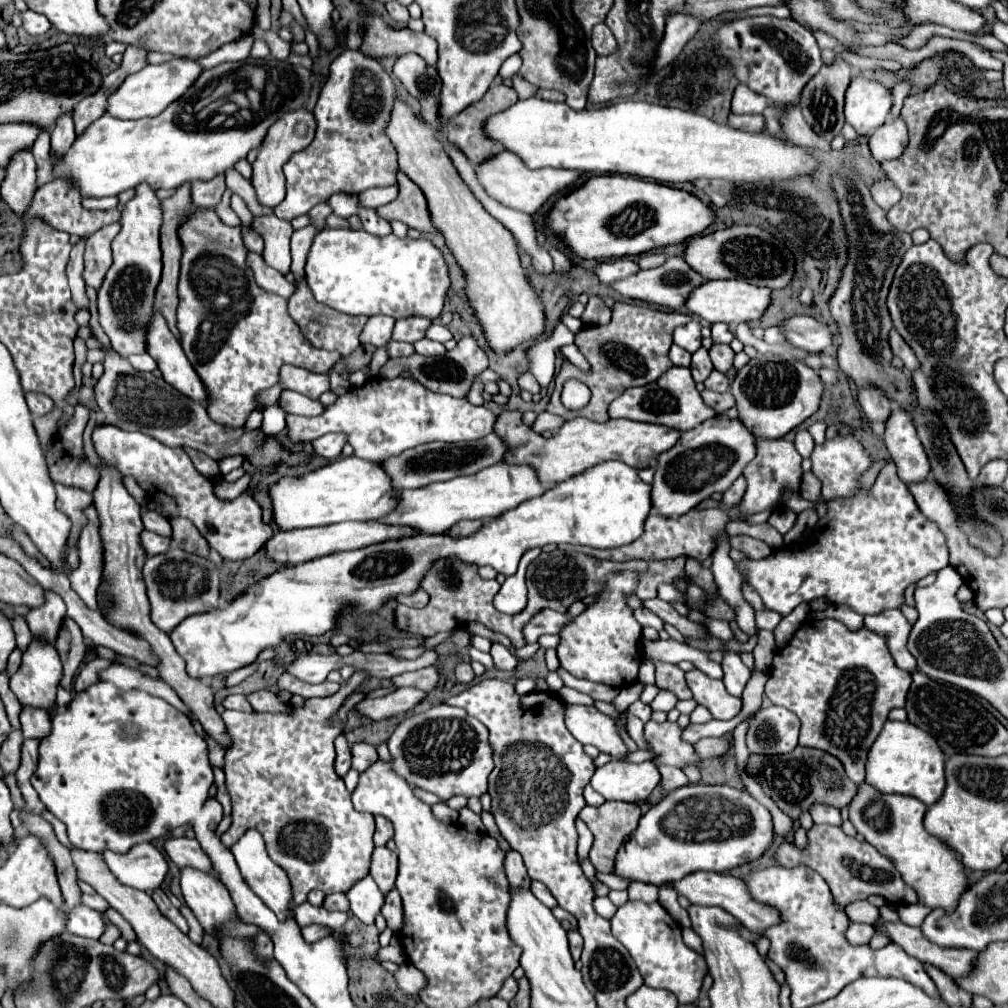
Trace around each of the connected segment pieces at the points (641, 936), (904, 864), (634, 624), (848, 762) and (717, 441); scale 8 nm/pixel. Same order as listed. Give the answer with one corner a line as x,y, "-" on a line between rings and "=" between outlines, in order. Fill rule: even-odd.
627,902
613,914
609,922
611,934
629,950
647,986
673,992
681,1004
697,1000
701,982
707,974
705,958
685,946
685,942
681,940
679,924
659,902
=
861,784
857,794
855,794
855,798
849,804
849,820
853,822
857,832
863,834
865,840
871,846
877,848
879,854
883,854
885,858
889,858
895,864
895,868
899,870
903,882
917,892
919,902
923,906
931,906
931,910
941,908
947,914
951,914
957,908
959,898
963,896
963,892
969,888
969,878
967,878
965,868
961,864
961,856
949,844
945,844
937,836
931,836
929,832
925,832
925,828
923,828
923,814
925,814
925,810
927,810
927,806
923,802
919,802
917,798
913,798
913,796
881,794
877,790
871,790
871,786
=
621,570
621,572
609,574
601,592
597,594
595,602
589,604
585,608
585,612
581,612
579,616
571,616
571,620
561,628
561,632
559,632
561,642
557,646
557,656
559,656
561,666
569,674
573,674
575,678
585,678
585,680
609,684
615,688
637,682
637,672
639,672
639,666
643,662
643,654
641,654
641,630
643,630
643,626
635,620
633,610
627,604
629,596
635,594
637,586
639,586
639,576
631,570
=
825,618
825,620
807,620
793,634
793,642
789,640
787,646
775,654
765,694
775,706
783,706
797,714
797,718
801,720
801,736
799,736
801,746
821,748
837,756
843,762
847,776
855,784
861,784
865,780
867,750
871,748
871,742
875,742
875,738
879,736
879,730
883,728
889,710
905,706
909,684
911,684
911,674
895,666
883,636
879,634
875,636
875,632
867,628
851,632
847,630
845,624
=
725,416
711,418
693,430
681,434
677,444
657,458
651,484
653,512
663,518
677,518
693,510
713,492
725,492
743,468
755,458
755,436
739,422
-
713,474
713,482
711,482

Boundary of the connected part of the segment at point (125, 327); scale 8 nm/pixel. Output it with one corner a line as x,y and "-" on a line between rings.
137,186
137,194
121,212
121,232
113,240
113,264
97,290
97,312
111,346
125,358
147,352
147,328
155,316
155,292
161,280
161,204
149,186

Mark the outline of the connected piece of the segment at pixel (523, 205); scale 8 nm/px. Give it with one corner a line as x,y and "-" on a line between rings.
501,152
501,154
485,158
481,164
475,166
475,174
479,184
485,188
485,192
491,198
495,198
507,208
513,208
525,214
535,214
547,202
549,196
573,186
573,182
579,176
579,172
563,170
563,168
529,170
527,166
523,166
523,162
519,162
519,158
515,158
515,154
509,154
509,152

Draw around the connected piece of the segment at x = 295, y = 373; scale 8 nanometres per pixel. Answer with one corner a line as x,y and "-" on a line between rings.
281,366
279,382
281,382
281,388
295,390
295,392
305,394
315,400
323,392
329,390
329,376
327,374
313,374
309,370
295,368
295,366

